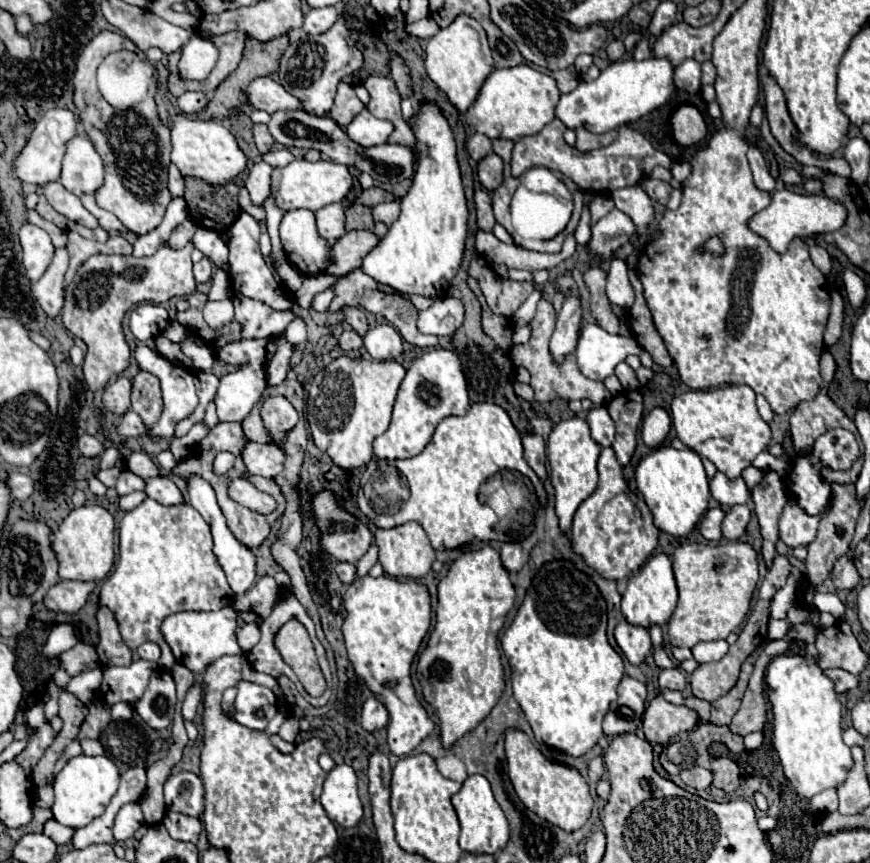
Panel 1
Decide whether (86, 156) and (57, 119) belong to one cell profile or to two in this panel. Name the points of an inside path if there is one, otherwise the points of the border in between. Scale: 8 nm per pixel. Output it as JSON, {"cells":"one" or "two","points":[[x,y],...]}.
{"cells":"two","points":[[59,181],[62,172],[62,163],[66,154],[67,144],[73,138],[75,138],[75,136],[78,136],[81,130]]}

